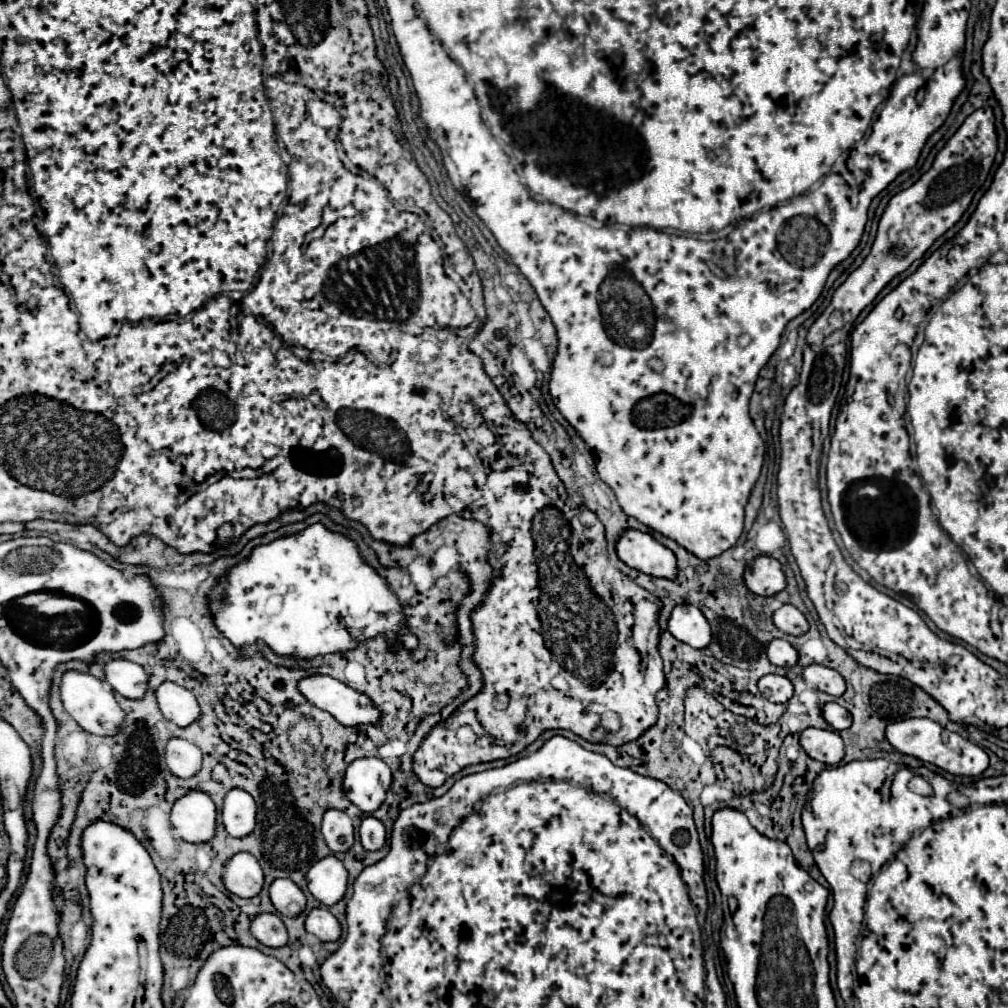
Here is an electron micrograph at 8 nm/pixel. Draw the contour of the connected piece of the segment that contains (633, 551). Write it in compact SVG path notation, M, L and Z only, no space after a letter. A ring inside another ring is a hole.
M635 529L623 531L617 539L615 551L623 563L641 573L667 579L673 579L677 573L675 555L667 547L657 543L649 533Z

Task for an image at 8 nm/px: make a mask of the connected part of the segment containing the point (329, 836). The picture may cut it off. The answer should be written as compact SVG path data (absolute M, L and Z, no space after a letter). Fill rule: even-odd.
M329 809L323 815L323 823L321 823L321 833L329 845L331 851L335 853L343 853L353 845L353 825L351 819L337 809Z

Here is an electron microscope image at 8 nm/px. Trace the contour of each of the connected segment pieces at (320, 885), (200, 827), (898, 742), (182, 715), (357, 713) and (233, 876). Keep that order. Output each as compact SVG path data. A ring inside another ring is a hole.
M333 855L313 863L307 871L307 889L323 905L335 905L347 889L347 871L343 863Z
M189 791L175 801L171 825L189 843L207 843L215 835L217 811L211 797L203 791Z
M905 719L905 721L895 721L885 729L885 739L903 755L911 755L919 761L933 763L941 767L943 771L951 775L967 775L967 777L977 777L989 767L989 757L987 753L977 747L975 743L963 739L957 733L951 733L943 729L939 723L931 719Z
M163 681L155 689L155 695L157 695L157 703L159 703L163 717L173 721L175 725L187 727L199 719L201 709L197 705L197 699L185 687L181 687L173 681Z
M329 675L303 677L299 679L297 689L311 705L329 711L341 725L353 727L361 723L375 723L381 715L367 695L353 691Z
M235 853L225 865L223 885L233 895L255 897L263 889L263 869L253 855Z

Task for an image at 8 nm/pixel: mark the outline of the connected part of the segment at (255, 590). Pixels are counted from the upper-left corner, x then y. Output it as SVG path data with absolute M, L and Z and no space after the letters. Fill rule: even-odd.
M321 523L307 527L299 535L255 547L249 559L241 565L235 565L221 581L221 589L225 593L225 601L211 603L211 611L215 613L215 625L219 631L235 647L263 639L277 655L295 655L303 659L347 651L373 637L385 637L387 641L403 643L407 649L417 647L417 639L413 635L399 637L403 613L397 597L387 589L385 579L381 579L369 565L363 563L353 541L339 533L327 531Z

